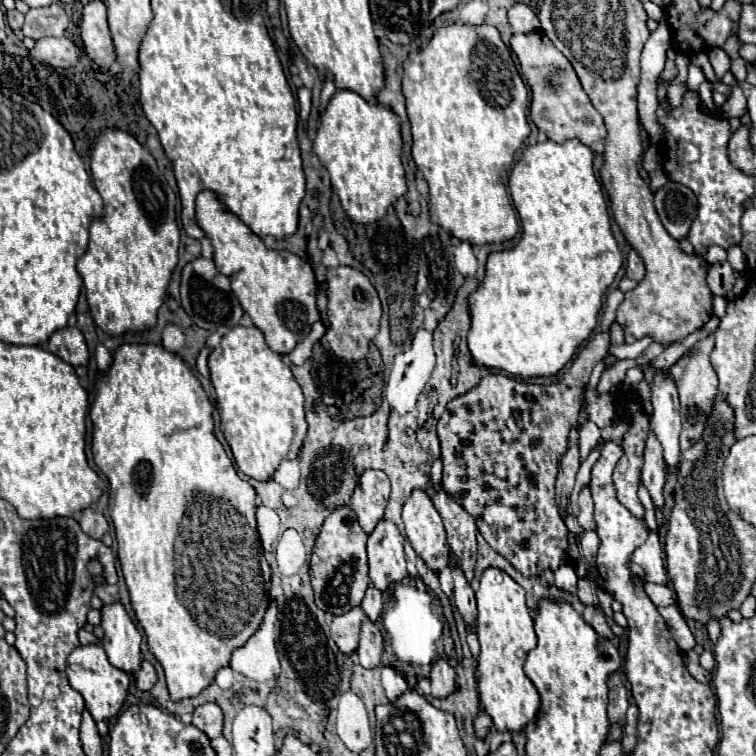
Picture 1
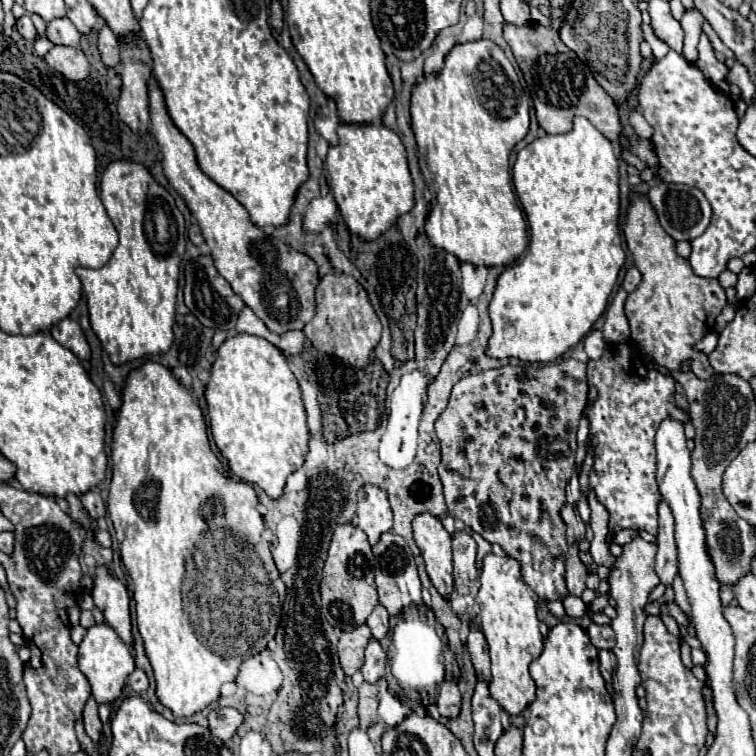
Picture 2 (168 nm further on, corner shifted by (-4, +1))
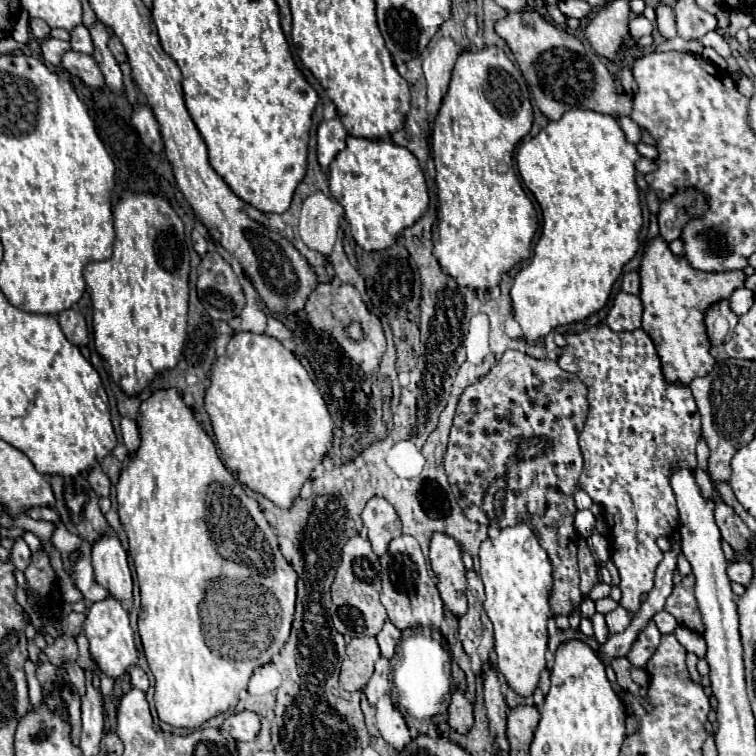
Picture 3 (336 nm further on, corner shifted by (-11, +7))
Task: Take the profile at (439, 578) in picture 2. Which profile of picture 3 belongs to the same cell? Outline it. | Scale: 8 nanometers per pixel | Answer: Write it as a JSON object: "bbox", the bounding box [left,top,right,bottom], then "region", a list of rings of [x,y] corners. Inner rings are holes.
{"bbox":[430,533,466,615],"region":[[[432,533],[430,539],[430,567],[436,577],[436,587],[444,605],[456,615],[466,613],[466,569],[462,551],[454,537],[446,533]]]}

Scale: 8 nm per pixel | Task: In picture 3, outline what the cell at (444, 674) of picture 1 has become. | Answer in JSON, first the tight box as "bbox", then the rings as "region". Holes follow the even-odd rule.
{"bbox":[448,691,472,733],"region":[[[454,691],[448,705],[448,723],[458,733],[468,733],[472,729],[472,703],[464,697],[462,691]]]}

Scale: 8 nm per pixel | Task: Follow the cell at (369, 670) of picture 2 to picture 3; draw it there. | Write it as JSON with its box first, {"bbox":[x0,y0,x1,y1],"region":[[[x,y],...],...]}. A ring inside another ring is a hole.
{"bbox":[364,657,390,705],"region":[[[380,657],[376,661],[376,669],[374,675],[370,677],[364,693],[370,701],[370,705],[376,705],[376,701],[390,691],[390,661],[386,657]]]}

